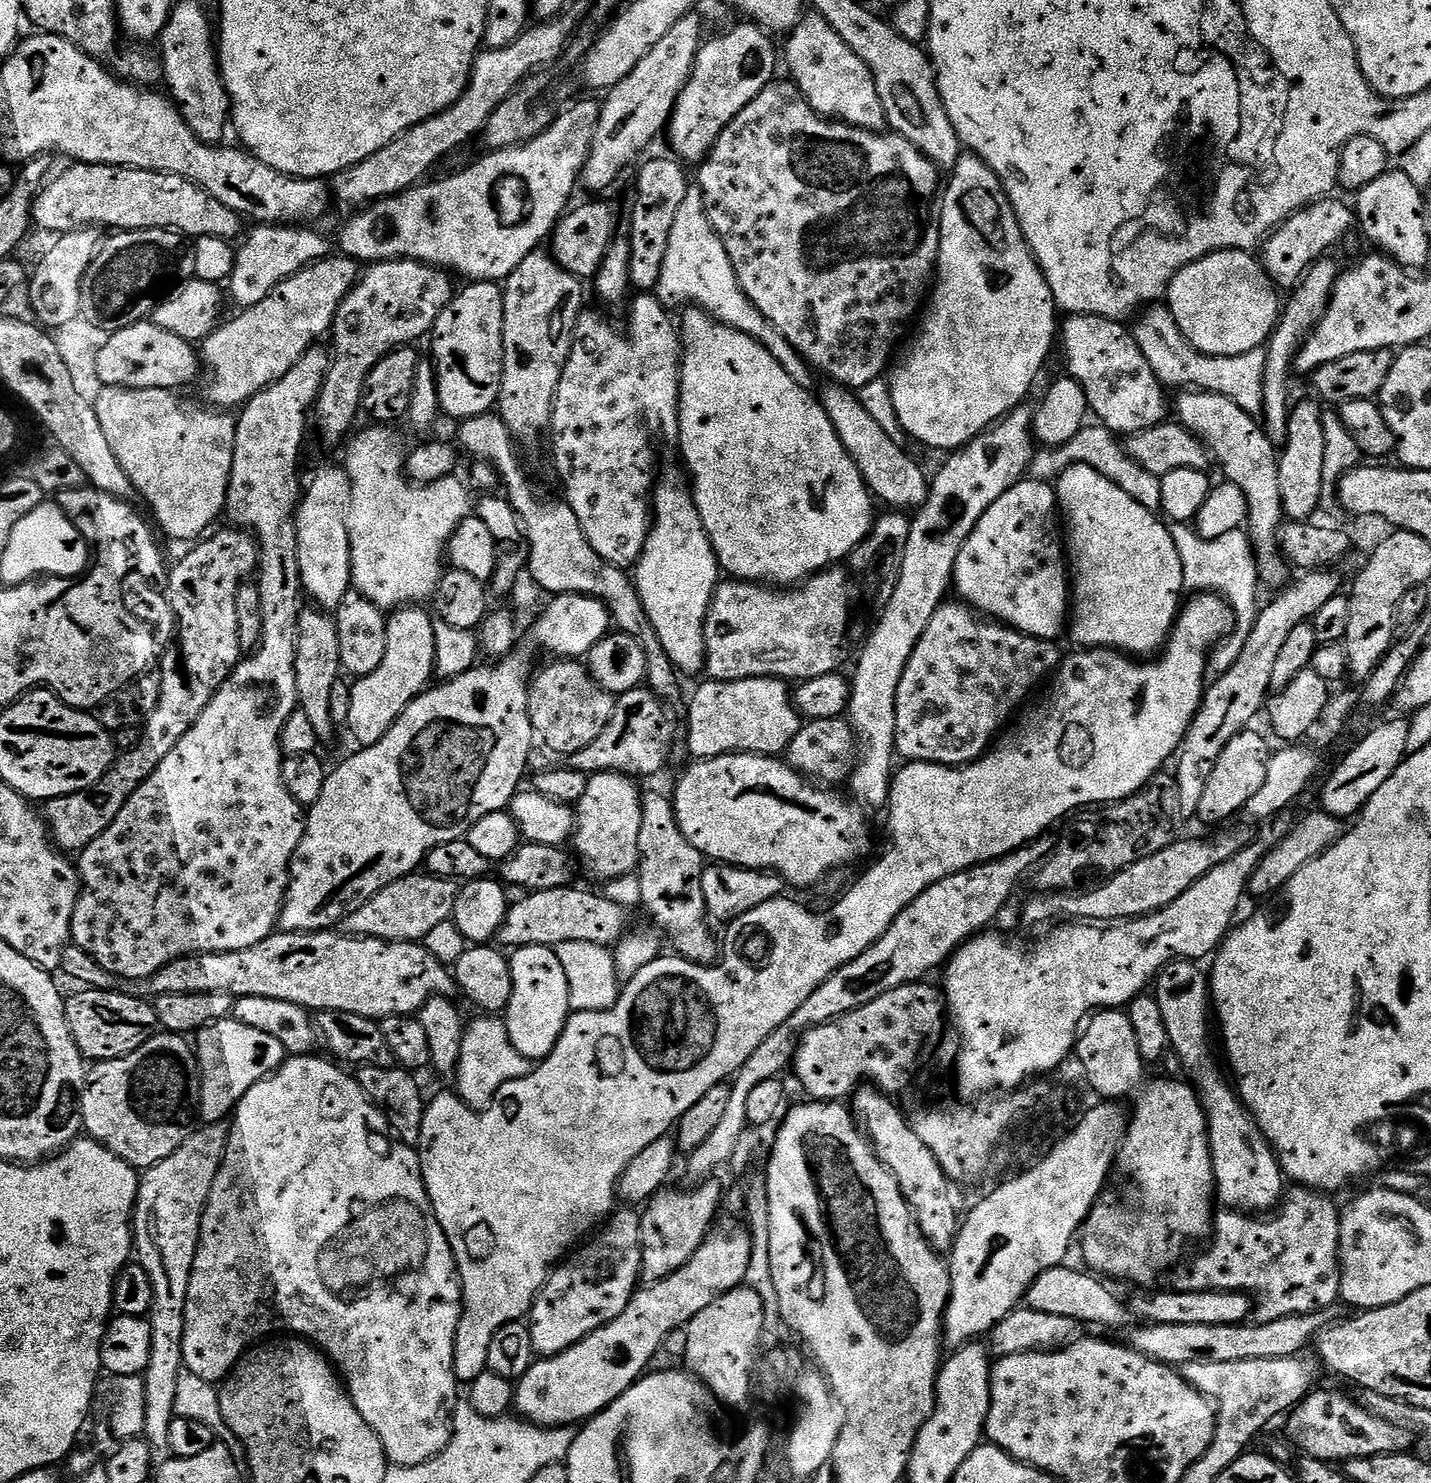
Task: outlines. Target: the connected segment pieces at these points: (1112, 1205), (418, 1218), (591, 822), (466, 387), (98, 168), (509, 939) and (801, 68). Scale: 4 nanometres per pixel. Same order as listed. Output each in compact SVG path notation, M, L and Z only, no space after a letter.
M1156 1080L1153 1082L1153 1084L1148 1084L1145 1086L1144 1089L1140 1092L1140 1097L1136 1100L1136 1105L1131 1105L1130 1108L1130 1119L1128 1121L1128 1133L1126 1134L1126 1138L1124 1139L1124 1145L1120 1148L1120 1155L1118 1157L1118 1164L1119 1167L1124 1167L1124 1172L1126 1175L1129 1176L1130 1179L1132 1179L1132 1204L1128 1200L1112 1200L1109 1202L1109 1204L1104 1204L1105 1202L1097 1202L1095 1206L1092 1207L1092 1213L1089 1214L1088 1219L1084 1221L1084 1227L1082 1231L1079 1233L1078 1236L1078 1248L1081 1248L1082 1251L1084 1251L1084 1260L1089 1269L1093 1273L1099 1274L1101 1277L1109 1278L1108 1276L1113 1276L1116 1280L1129 1280L1130 1283L1132 1283L1132 1286L1152 1286L1156 1279L1159 1278L1160 1275L1163 1274L1164 1271L1167 1270L1168 1267L1171 1269L1173 1265L1177 1263L1175 1262L1176 1259L1179 1258L1180 1255L1184 1252L1184 1243L1187 1242L1187 1240L1200 1240L1203 1238L1203 1236L1211 1237L1214 1232L1214 1211L1212 1212L1212 1200L1214 1204L1214 1197L1216 1196L1216 1175L1214 1174L1214 1170L1212 1169L1212 1151L1210 1150L1210 1142L1208 1141L1208 1119L1206 1118L1206 1114L1204 1113L1204 1108L1200 1104L1200 1097L1196 1091L1195 1088L1192 1087L1191 1083L1183 1082L1184 1084L1179 1084L1176 1080Z
M309 1054L306 1056L289 1055L277 1072L272 1073L272 1075L268 1076L262 1082L258 1082L258 1086L250 1086L250 1090L246 1090L246 1098L242 1098L242 1102L236 1107L236 1111L231 1117L226 1154L222 1158L222 1166L214 1178L214 1186L210 1190L210 1198L206 1202L206 1210L204 1211L202 1226L200 1227L198 1254L194 1258L194 1270L190 1274L190 1290L186 1290L186 1334L182 1338L184 1367L187 1371L197 1375L198 1378L211 1382L220 1382L236 1367L236 1363L240 1361L240 1357L244 1355L245 1351L253 1347L257 1342L263 1341L273 1334L295 1334L297 1337L307 1338L317 1348L321 1349L324 1355L338 1369L339 1375L342 1377L348 1389L348 1393L352 1396L354 1406L358 1406L358 1414L362 1414L362 1418L366 1418L368 1425L378 1434L378 1438L382 1442L384 1452L388 1455L389 1461L392 1464L401 1464L402 1466L418 1466L422 1462L426 1462L430 1458L442 1454L452 1437L452 1413L454 1411L454 1405L458 1400L458 1397L456 1397L458 1381L454 1374L454 1346L456 1345L460 1316L464 1313L464 1302L460 1294L460 1273L456 1270L456 1259L452 1253L450 1242L446 1238L442 1226L438 1226L438 1218L432 1209L432 1203L430 1202L428 1191L422 1178L420 1157L417 1149L413 1145L403 1144L399 1138L393 1138L389 1135L390 1125L387 1115L381 1109L377 1108L369 1100L368 1095L361 1090L359 1079L355 1075L347 1076L343 1072L345 1069L339 1063L333 1062L331 1059L328 1060L323 1060L320 1054Z
M594 772L588 777L586 794L582 794L580 803L575 805L576 834L574 845L584 868L599 882L617 880L620 876L630 876L637 871L640 863L638 834L642 830L642 792L636 789L637 781L623 772Z
M472 282L464 287L468 288L461 292L459 289L442 314L438 314L430 333L440 411L445 417L453 416L456 422L491 413L497 407L504 369L504 294L501 285L496 282Z
M76 162L73 165L57 180L49 179L32 201L32 224L35 227L45 228L51 234L77 232L89 226L112 228L108 230L171 228L189 238L213 236L231 241L241 235L240 213L230 210L230 206L222 206L218 198L209 196L199 184L193 184L184 176L109 164Z
M569 886L521 895L524 897L508 909L504 925L498 933L499 943L508 950L531 944L555 949L562 942L594 942L605 946L619 944L630 928L629 909L614 902L609 896L596 892Z
M819 14L805 15L800 25L792 29L787 40L791 79L818 115L839 120L841 124L852 124L855 128L880 130L885 127L882 98L871 70L858 54L854 54L854 50L826 18Z

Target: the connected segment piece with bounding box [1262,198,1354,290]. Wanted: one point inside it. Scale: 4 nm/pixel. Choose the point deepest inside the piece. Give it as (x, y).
(1296, 244)

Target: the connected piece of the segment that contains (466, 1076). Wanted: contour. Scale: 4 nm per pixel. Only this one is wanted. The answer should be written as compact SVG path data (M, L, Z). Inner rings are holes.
M480 1016L465 1027L462 1038L462 1053L454 1074L458 1078L457 1093L464 1103L476 1111L483 1111L496 1099L498 1090L506 1082L529 1076L534 1067L524 1055L514 1048L506 1023L496 1016Z

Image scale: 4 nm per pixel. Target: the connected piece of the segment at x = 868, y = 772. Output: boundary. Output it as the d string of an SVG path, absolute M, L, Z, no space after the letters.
M1028 406L1016 408L1009 412L1002 420L997 420L991 428L987 428L982 434L978 434L962 448L957 448L951 453L952 456L940 468L937 476L933 475L930 480L930 491L928 501L924 507L915 513L912 520L909 540L902 547L900 557L900 573L898 582L894 586L894 594L890 594L888 600L883 601L884 613L876 624L876 629L868 636L864 649L860 652L860 661L856 664L856 673L851 673L850 683L852 685L852 697L848 700L847 719L853 728L863 752L859 757L856 769L852 771L850 785L851 795L857 801L865 800L872 808L883 809L888 803L890 786L894 775L894 763L892 756L896 752L896 699L898 698L898 682L902 682L902 674L906 670L906 662L910 662L910 654L914 654L914 646L918 646L918 638L930 626L930 618L939 610L941 604L945 603L944 591L951 589L956 574L956 563L958 554L970 538L974 526L1010 490L1014 485L1025 479L1028 467L1033 467L1034 452L1032 456L1033 435L1033 409Z

